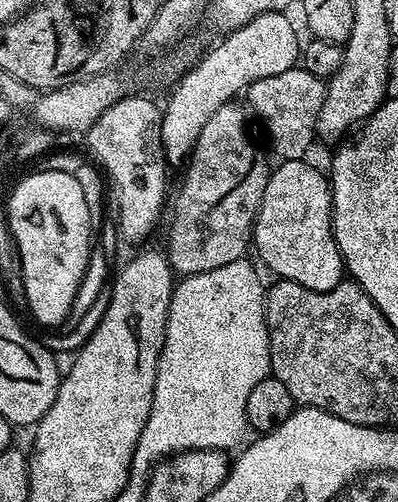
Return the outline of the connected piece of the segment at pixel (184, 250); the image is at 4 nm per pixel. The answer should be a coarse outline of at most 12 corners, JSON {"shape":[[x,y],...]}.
{"shape":[[231,100],[203,123],[163,252],[242,260],[271,165]]}

